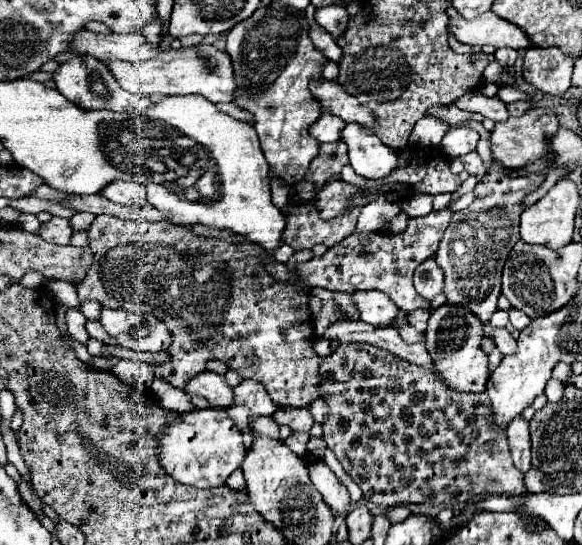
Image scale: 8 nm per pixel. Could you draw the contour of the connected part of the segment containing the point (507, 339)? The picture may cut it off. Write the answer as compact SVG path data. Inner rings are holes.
M488 323L482 329L484 337L490 337L494 341L494 345L504 353L510 355L512 351L516 351L516 339L508 333L508 329L498 329L498 327L488 327Z

